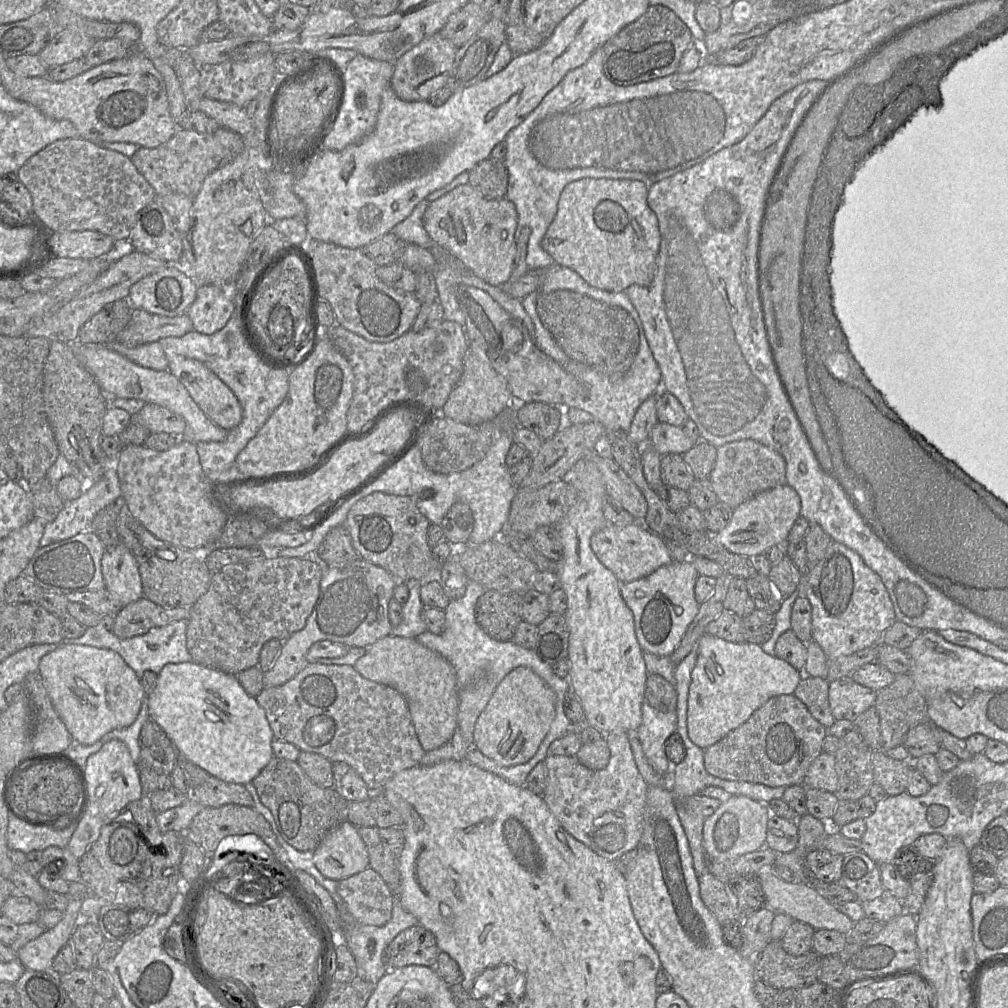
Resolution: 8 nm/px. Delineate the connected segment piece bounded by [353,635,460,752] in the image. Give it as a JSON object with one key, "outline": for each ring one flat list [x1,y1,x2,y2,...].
{"outline":[[389,635,372,644,353,667,364,678,390,686,405,697,417,737,426,752,451,740,458,727,460,689,453,666,439,653,416,638]]}

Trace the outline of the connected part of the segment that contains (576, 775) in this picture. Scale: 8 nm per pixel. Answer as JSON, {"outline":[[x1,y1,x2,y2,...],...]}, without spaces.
{"outline":[[635,733,606,734,610,759,601,770,589,769,571,756,548,755,543,761,547,768,547,787,542,798,550,811,571,836,609,861,635,849,642,835,649,786,633,758,629,744,632,734]]}

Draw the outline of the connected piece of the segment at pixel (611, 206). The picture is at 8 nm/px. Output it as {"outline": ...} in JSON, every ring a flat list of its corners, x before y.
{"outline":[[582,178,568,183,560,194,555,217,541,242,542,248,555,264,575,271,595,288,623,292,631,285,650,285,661,235,658,219,647,204,648,187,646,183,628,179]]}

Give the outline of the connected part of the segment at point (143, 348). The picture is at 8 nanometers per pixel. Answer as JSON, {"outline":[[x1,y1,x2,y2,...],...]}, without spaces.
{"outline":[[114,340,107,343,106,346,142,367,156,371,164,371,168,368,168,359,159,342,128,348]]}

